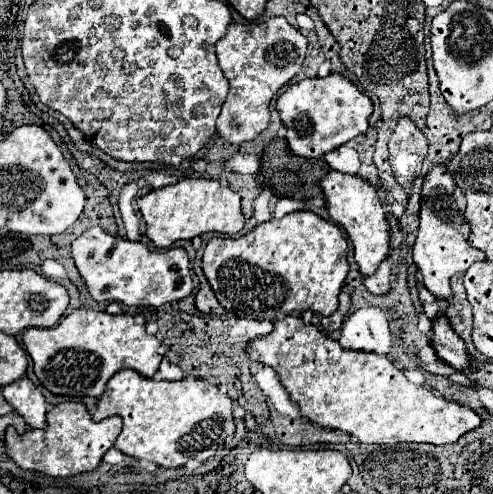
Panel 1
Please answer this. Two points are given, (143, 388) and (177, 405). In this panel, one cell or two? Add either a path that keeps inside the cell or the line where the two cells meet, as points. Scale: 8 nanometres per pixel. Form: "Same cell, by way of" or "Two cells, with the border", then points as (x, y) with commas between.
Same cell, by way of (156, 387)

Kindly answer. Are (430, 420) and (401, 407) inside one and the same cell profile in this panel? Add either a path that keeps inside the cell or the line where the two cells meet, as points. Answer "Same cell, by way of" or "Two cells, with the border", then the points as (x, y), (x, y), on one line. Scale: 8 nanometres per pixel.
Same cell, by way of (414, 414)

